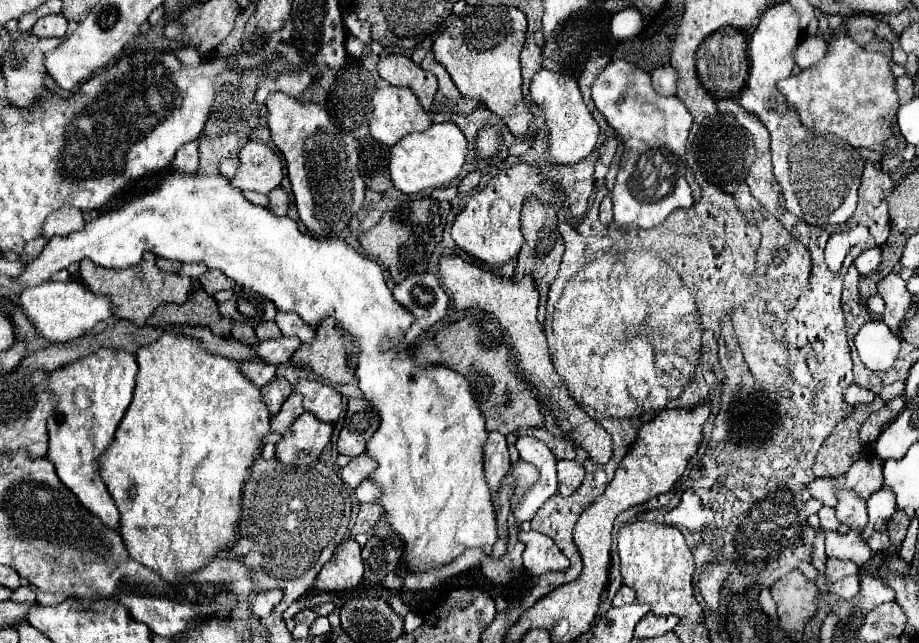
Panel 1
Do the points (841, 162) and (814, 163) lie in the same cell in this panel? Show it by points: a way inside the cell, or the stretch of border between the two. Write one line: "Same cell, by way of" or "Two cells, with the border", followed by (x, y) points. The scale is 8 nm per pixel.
Same cell, by way of (827, 165)

